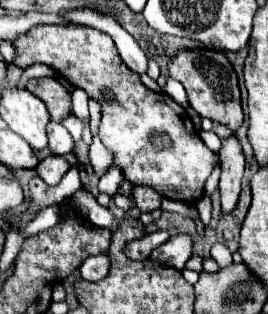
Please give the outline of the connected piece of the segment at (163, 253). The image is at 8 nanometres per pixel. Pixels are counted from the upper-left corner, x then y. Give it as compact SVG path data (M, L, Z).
M175 235L169 241L165 241L163 245L159 245L157 249L151 251L149 259L153 263L159 265L169 265L175 269L183 269L187 259L191 257L191 245L193 245L193 237L189 235Z

